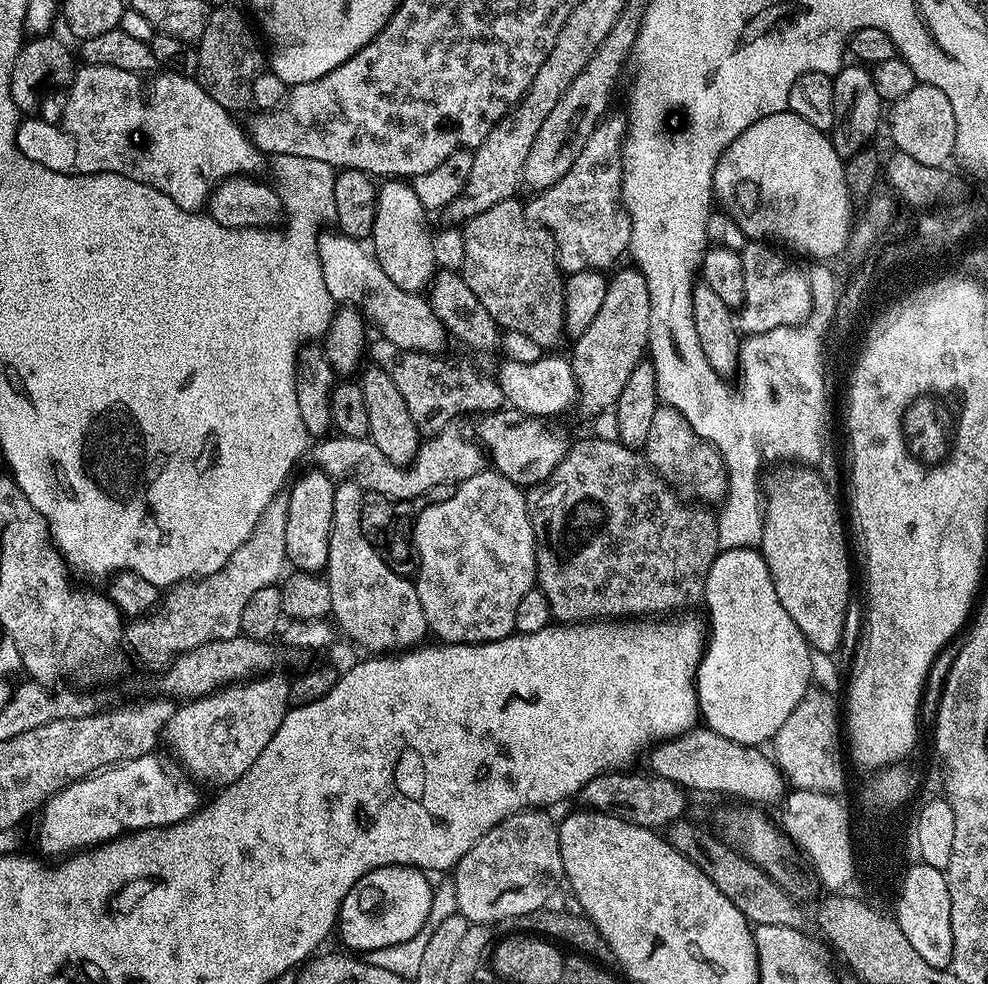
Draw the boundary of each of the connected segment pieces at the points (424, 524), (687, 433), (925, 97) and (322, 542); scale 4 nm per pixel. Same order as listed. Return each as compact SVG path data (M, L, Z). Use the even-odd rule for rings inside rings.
M485 470L466 478L456 485L454 498L446 498L436 503L425 503L424 509L416 516L416 529L411 529L410 536L418 553L418 567L414 573L416 593L422 602L422 610L428 619L428 626L433 637L449 644L485 644L501 640L516 632L516 615L522 598L536 584L536 532L532 528L530 500L524 497L525 489L510 482L495 470Z
M662 406L654 414L654 422L650 426L650 438L646 445L646 455L648 461L652 463L652 467L665 480L679 486L681 489L684 487L690 495L697 496L700 499L697 501L712 502L708 500L716 500L716 502L720 502L728 494L728 471L718 449L713 448L698 434L694 434L694 430L688 425L686 418L682 418L682 414L678 414L670 407Z
M918 82L910 94L898 98L891 105L892 108L892 140L899 151L910 154L922 166L934 166L939 168L947 165L948 159L953 159L956 150L956 123L954 122L954 106L950 106L950 98L938 90L938 86Z
M311 470L305 476L297 475L291 481L292 493L287 493L286 518L287 563L298 572L323 573L330 554L330 526L334 518L334 480L321 470ZM296 480L296 481L295 481ZM293 564L293 565L292 565Z

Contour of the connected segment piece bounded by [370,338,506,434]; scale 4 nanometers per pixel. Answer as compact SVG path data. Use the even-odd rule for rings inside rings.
M376 338L370 344L370 360L375 367L386 370L394 386L402 393L402 399L410 409L410 418L419 426L421 433L435 434L449 427L459 416L467 412L487 414L501 411L506 399L500 389L499 379L483 376L472 368L463 368L460 364L451 364L440 354L427 352L411 352L405 348L394 346L394 342Z

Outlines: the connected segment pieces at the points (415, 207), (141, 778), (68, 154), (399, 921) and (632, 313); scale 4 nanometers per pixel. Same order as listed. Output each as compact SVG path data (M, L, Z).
M388 178L379 185L376 194L374 230L370 248L376 261L397 286L407 292L423 293L432 283L438 269L434 262L433 229L428 229L426 209L415 187L404 178Z
M153 754L128 760L125 764L113 764L85 776L83 780L67 784L61 792L55 792L38 812L40 825L36 828L36 844L40 847L39 855L44 858L67 858L81 850L97 848L99 844L109 844L112 840L147 828L168 828L199 812L202 807L200 792L196 789L199 787L187 775L167 768L158 757Z
M84 64L77 67L68 90L68 105L64 108L61 124L24 118L16 130L16 145L21 154L50 170L68 172L71 176L103 172L122 174L157 188L187 212L201 211L220 181L229 180L231 176L259 173L256 171L262 159L260 149L248 139L247 131L236 125L237 117L214 102L191 76L164 70L145 78L141 73L118 70L114 66Z
M390 866L366 874L346 894L340 907L338 936L348 949L365 954L382 947L393 947L409 936L416 935L430 914L433 881L418 868Z
M624 268L615 277L609 279L606 299L602 310L594 317L594 322L586 326L580 336L575 337L570 353L578 400L590 414L611 409L626 386L626 378L634 371L634 366L645 359L648 352L648 335L650 334L650 306L652 289L640 268Z

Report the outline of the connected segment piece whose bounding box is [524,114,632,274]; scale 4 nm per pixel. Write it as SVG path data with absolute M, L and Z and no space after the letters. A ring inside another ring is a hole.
M609 115L590 134L578 162L554 186L535 193L533 200L524 204L526 218L555 238L556 254L565 273L608 270L623 252L625 255L631 249L632 220L622 199L625 135L625 117Z

